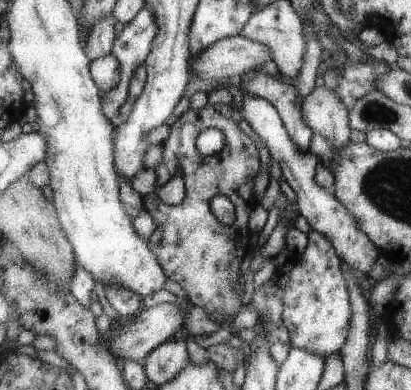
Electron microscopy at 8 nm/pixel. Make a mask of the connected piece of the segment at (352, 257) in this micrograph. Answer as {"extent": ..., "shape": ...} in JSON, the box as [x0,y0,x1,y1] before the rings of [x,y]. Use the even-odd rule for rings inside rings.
{"extent":[231,95,381,276],"shape":[[[249,95],[240,103],[240,106],[232,103],[231,109],[245,124],[246,128],[267,145],[272,160],[279,163],[286,182],[297,194],[300,214],[308,221],[313,230],[320,232],[331,240],[331,244],[333,244],[337,254],[343,261],[347,262],[352,269],[361,270],[361,272],[369,276],[373,266],[379,260],[381,250],[363,232],[359,222],[355,220],[355,216],[332,193],[332,189],[321,187],[315,182],[317,166],[321,164],[321,160],[310,152],[303,152],[297,146],[297,142],[289,136],[280,112],[275,108],[274,104],[271,104],[270,100]]]}

